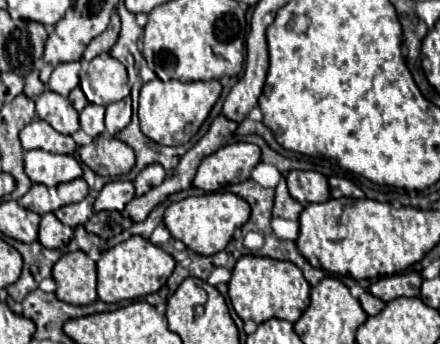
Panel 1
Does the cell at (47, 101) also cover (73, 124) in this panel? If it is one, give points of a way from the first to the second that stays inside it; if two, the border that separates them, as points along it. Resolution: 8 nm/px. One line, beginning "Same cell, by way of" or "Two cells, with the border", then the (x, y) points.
Same cell, by way of (61, 107)

